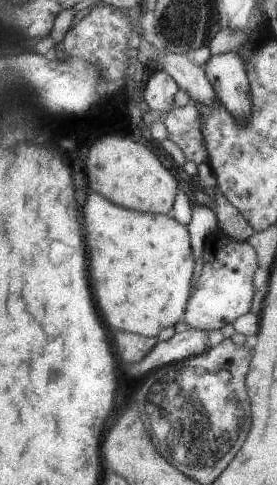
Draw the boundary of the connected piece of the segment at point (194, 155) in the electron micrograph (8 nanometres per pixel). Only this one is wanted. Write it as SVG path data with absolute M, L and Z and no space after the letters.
M188 102L170 109L164 117L163 125L166 128L166 139L182 150L185 160L196 166L208 162L208 152L202 140L198 110L194 103Z

